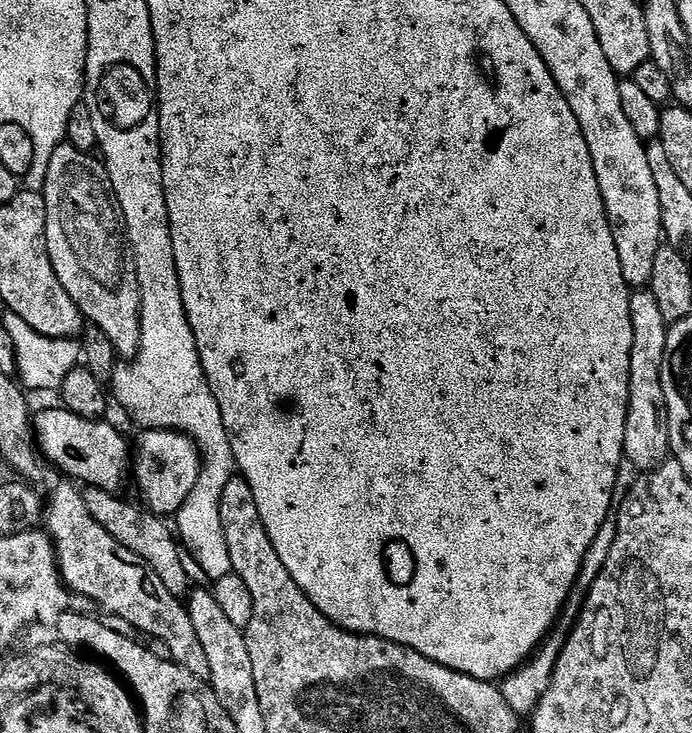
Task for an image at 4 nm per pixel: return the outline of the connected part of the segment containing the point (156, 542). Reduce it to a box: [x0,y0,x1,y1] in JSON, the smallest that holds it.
[82,487,190,598]

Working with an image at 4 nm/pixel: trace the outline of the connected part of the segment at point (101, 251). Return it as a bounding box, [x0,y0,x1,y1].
[42,142,142,358]

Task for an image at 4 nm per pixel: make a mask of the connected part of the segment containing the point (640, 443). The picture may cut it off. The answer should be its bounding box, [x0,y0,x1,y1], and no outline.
[623,290,671,472]

